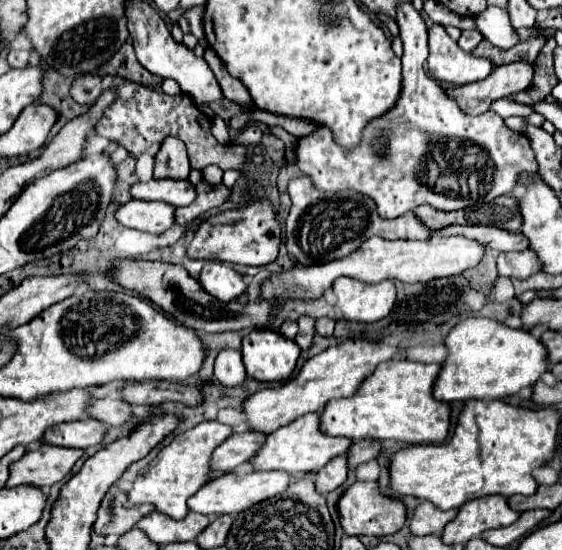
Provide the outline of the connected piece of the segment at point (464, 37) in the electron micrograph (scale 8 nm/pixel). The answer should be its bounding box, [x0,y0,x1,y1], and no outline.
[457,31,483,51]

